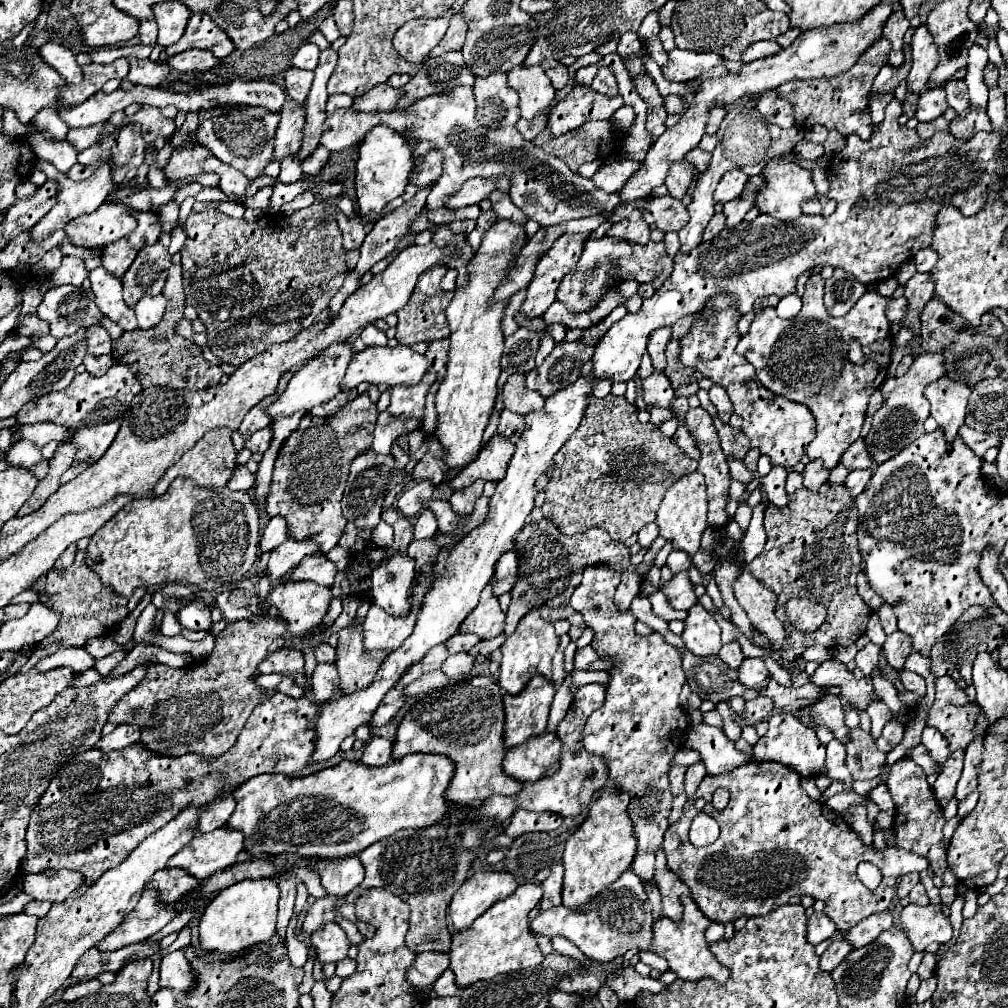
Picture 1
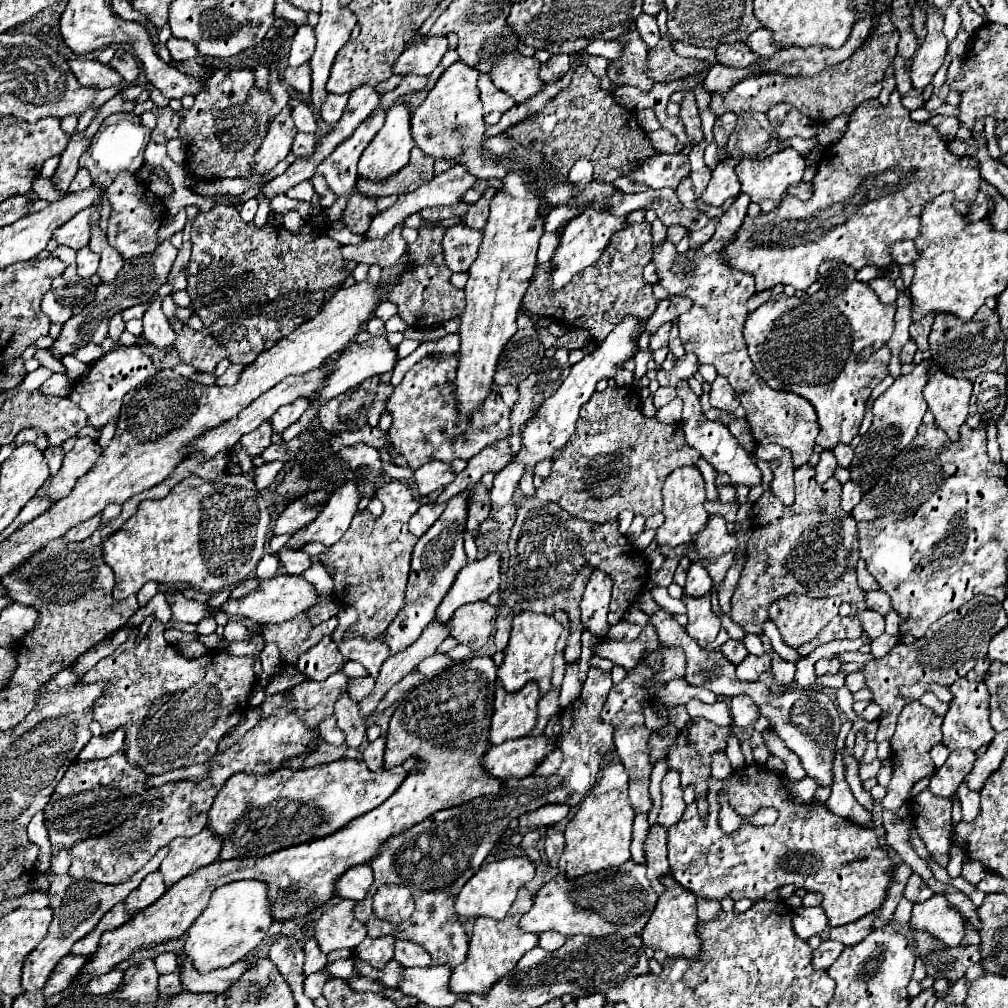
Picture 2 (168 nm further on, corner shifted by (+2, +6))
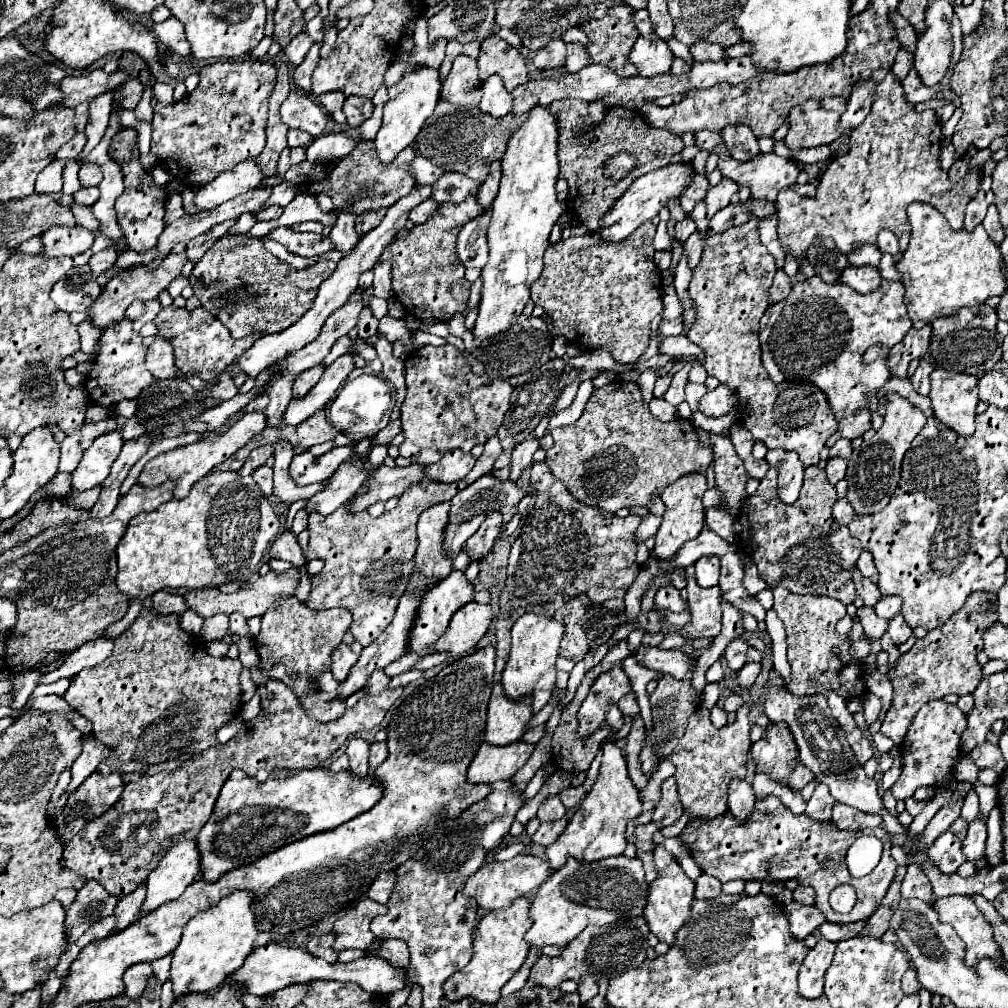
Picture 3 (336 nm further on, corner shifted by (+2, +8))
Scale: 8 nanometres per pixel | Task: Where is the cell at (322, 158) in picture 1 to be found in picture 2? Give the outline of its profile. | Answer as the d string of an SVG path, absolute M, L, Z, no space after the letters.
M297 133L295 141L293 141L293 153L295 157L305 157L309 153L313 153L317 147L317 137L311 133Z

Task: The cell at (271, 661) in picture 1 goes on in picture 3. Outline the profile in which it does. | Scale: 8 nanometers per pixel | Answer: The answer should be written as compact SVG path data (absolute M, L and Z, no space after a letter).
M345 643L337 645L337 649L333 649L333 657L331 657L331 673L337 681L343 681L349 673L349 669L353 667L353 663L357 663L357 657Z

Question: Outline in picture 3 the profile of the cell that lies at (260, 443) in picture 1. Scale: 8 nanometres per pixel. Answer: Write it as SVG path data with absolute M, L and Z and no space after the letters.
M315 365L315 367L303 371L293 383L293 397L305 397L305 393L309 393L309 389L313 389L313 385L317 385L321 375L323 375L323 365Z

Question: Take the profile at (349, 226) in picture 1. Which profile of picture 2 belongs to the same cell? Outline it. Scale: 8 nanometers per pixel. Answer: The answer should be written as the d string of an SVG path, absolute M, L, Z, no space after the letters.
M355 193L345 209L345 217L340 222L347 226L353 233L357 235L364 234L376 215L390 207L397 201L399 195L391 195L380 197L378 199L363 197L359 193Z

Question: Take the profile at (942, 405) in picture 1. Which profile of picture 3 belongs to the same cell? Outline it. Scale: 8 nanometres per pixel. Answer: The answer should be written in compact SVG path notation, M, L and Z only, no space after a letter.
M935 369L931 373L931 407L935 417L955 433L969 437L975 431L977 377Z

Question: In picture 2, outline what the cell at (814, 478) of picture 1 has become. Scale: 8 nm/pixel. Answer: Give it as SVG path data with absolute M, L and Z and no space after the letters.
M823 451L821 453L821 461L819 461L819 465L815 467L815 473L817 473L817 483L825 483L829 477L833 477L833 473L835 473L835 469L837 469L837 459L835 459L835 455L831 453L831 451Z

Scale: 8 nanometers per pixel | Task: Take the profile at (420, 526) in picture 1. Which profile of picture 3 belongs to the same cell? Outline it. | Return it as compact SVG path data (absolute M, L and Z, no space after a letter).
M449 501L447 503L437 503L425 509L417 521L417 537L419 537L419 547L417 547L417 565L415 573L411 577L411 583L407 587L409 593L421 593L425 589L425 579L437 577L445 579L453 571L453 561L449 567L445 565L445 557L441 555L441 541L443 541L443 529L447 525L447 513L449 513Z

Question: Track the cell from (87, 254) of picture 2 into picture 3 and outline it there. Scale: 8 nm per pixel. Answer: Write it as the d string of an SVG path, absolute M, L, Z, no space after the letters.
M103 249L103 251L95 253L95 255L89 259L89 267L91 267L93 275L97 277L97 275L101 275L105 269L113 267L115 259L117 259L117 253L115 253L113 249Z

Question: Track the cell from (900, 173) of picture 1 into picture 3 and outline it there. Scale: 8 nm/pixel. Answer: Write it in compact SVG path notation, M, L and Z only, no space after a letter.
M887 73L877 85L869 117L851 131L849 151L831 159L821 175L815 197L803 199L795 191L781 191L777 195L777 235L785 255L801 265L807 259L807 249L813 245L813 239L825 237L831 237L837 249L849 255L861 245L875 245L881 229L893 231L899 237L901 251L905 251L909 243L905 209L913 201L931 203L953 229L961 229L965 205L977 193L981 173L969 171L957 183L949 179L947 171L939 165L941 129L937 127L941 125L935 119L935 111L917 113L905 101L901 83L893 73Z

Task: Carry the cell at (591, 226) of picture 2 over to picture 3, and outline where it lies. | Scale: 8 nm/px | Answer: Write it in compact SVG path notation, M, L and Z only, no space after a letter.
M679 161L679 163L669 163L667 167L661 167L657 171L651 171L647 175L637 177L631 183L631 187L603 215L603 219L599 221L599 229L595 231L595 235L599 235L603 243L619 243L619 241L627 239L639 225L643 225L645 221L653 219L665 207L665 201L669 197L679 197L681 191L691 183L689 179L691 179L693 173L695 171L693 171L691 163Z

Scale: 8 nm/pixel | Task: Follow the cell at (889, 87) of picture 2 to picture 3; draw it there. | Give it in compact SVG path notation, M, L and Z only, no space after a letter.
M901 49L901 51L897 53L897 57L895 57L895 63L893 63L893 67L891 67L891 73L901 81L901 79L909 73L911 65L913 65L913 55Z

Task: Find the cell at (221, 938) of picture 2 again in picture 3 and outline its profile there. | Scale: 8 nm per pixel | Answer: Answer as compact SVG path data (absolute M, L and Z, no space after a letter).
M239 889L237 893L229 893L229 897L223 897L217 905L211 905L209 909L197 913L185 925L181 943L173 951L171 963L171 983L177 997L219 987L223 985L227 975L243 965L259 933L251 903L253 893Z

